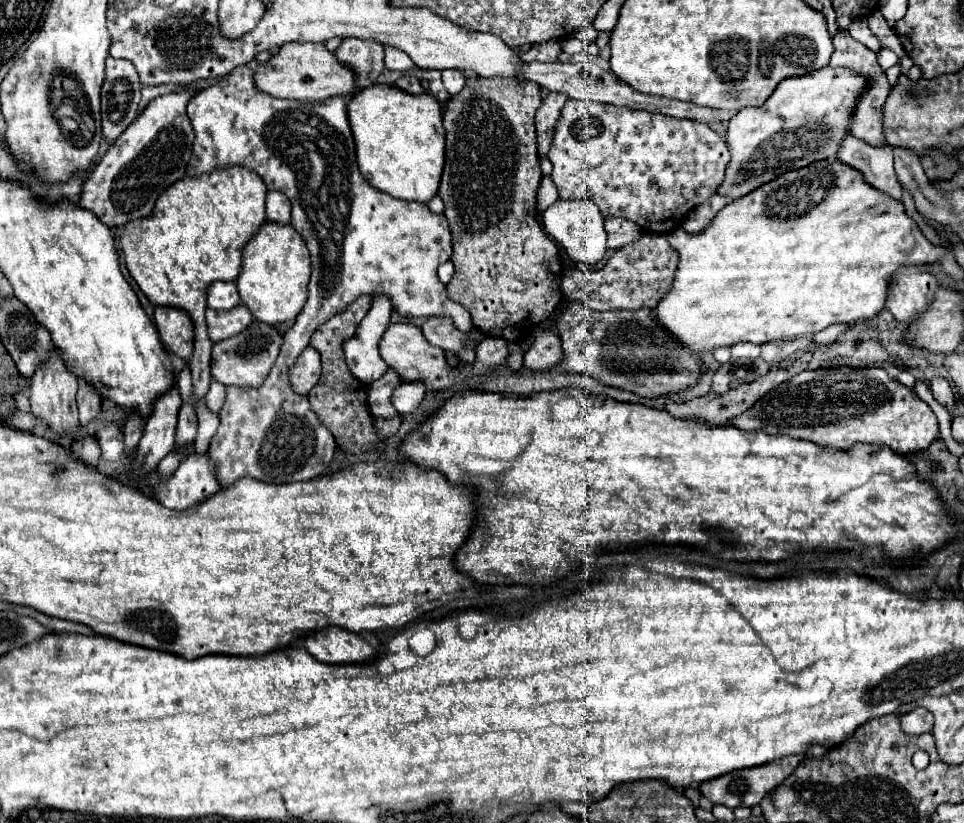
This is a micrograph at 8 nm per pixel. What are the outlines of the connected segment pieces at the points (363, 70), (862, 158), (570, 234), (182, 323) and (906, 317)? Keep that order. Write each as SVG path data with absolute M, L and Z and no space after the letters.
M343 38L337 48L337 58L357 72L357 90L375 84L377 76L383 72L383 44L375 40Z
M845 132L837 148L837 158L857 168L865 176L865 180L869 180L869 184L873 184L875 188L889 192L889 196L901 198L903 188L893 172L893 146L891 144L871 146L855 138L853 132Z
M557 200L543 212L545 232L565 248L567 256L575 262L597 264L607 250L607 234L603 228L603 216L593 200Z
M157 306L155 324L165 348L187 360L193 352L193 338L195 338L195 326L191 316L181 308Z
M913 268L913 272L901 272L901 276L893 276L893 280L891 280L887 310L891 310L891 314L895 316L897 322L901 322L903 326L911 326L917 320L917 316L925 314L929 304L933 304L935 290L939 290L939 288L941 288L941 284L935 274L929 274L919 268Z

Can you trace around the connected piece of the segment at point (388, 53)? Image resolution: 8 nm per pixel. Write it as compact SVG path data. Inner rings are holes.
M385 46L385 68L405 72L405 70L411 70L413 66L415 64L407 54L403 54L401 50L397 50L393 46Z

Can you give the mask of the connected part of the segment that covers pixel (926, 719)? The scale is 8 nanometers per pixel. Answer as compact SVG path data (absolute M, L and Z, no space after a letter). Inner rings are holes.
M919 706L913 708L909 714L901 714L899 722L901 722L901 730L911 736L933 730L933 714L927 708L919 708Z

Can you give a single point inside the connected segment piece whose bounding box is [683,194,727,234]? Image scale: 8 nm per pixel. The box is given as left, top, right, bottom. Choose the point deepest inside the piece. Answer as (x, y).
(698, 219)

